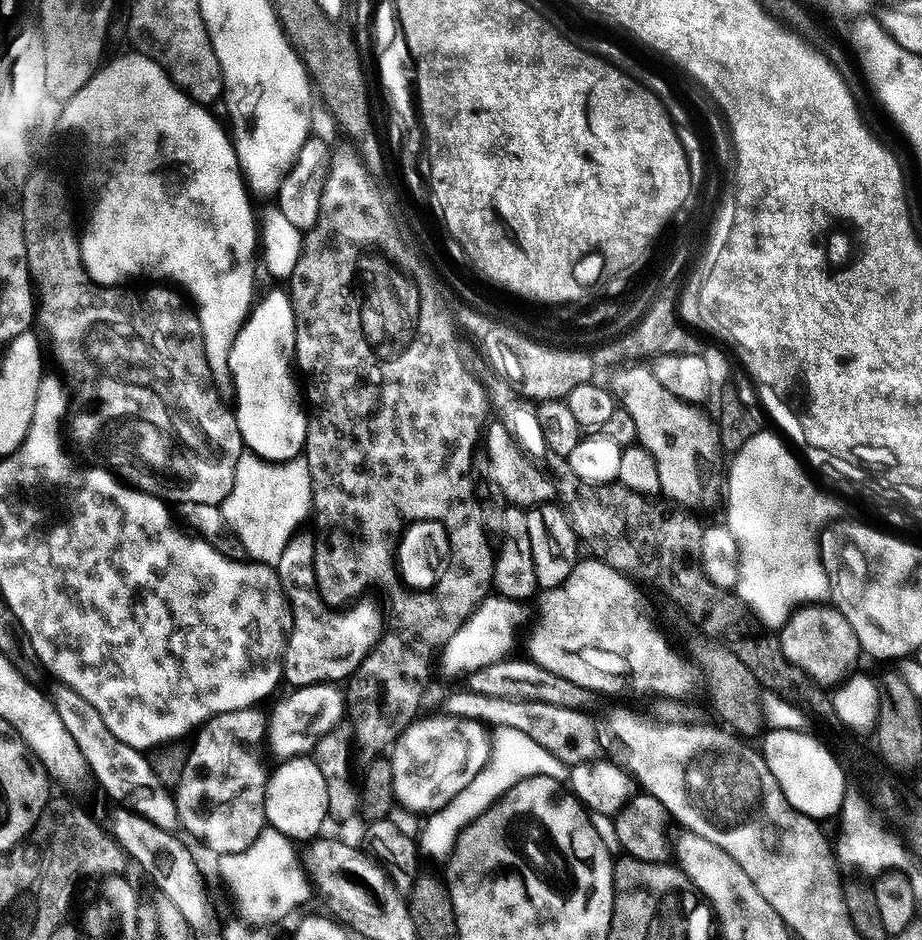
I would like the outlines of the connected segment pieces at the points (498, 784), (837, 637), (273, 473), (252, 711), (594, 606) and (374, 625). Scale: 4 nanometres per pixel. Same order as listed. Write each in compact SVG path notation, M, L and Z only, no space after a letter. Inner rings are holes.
M497 728L491 733L490 739L492 753L488 756L488 762L484 769L478 774L474 774L474 778L470 778L470 786L466 786L466 790L454 794L454 798L450 798L450 802L446 806L431 813L423 821L422 827L419 829L418 847L425 857L433 856L434 859L440 860L439 862L447 861L452 847L460 837L460 832L470 822L474 822L474 818L481 816L498 797L506 794L506 790L513 788L518 782L535 776L545 776L563 781L570 771L569 765L563 764L554 754L550 754L550 750L546 750L546 746L538 746L538 742L534 742L534 738L529 738L527 734L522 734L522 730Z
M828 602L805 604L789 614L789 618L778 630L782 653L820 686L841 683L853 671L856 659L861 659L860 643L850 622L842 618L837 608Z
M245 451L239 456L234 486L220 505L227 526L242 542L251 561L275 566L282 552L297 535L300 524L309 519L312 506L312 479L305 459L269 462Z
M253 706L211 716L195 733L181 781L174 789L179 827L208 848L216 844L220 856L246 850L266 827L264 799L270 768L264 765L264 752L266 756L268 716L260 710Z
M577 559L566 582L539 593L541 620L540 627L532 632L531 659L550 674L584 688L588 694L601 692L604 696L665 696L668 700L680 700L690 695L699 684L701 686L701 669L697 665L695 668L652 621L648 604L644 601L645 593L636 581L606 566L601 560L587 559Z
M316 598L308 603L308 620L304 620L304 636L300 636L300 620L290 620L284 642L283 683L289 689L311 684L336 684L347 681L368 652L379 643L385 631L380 612L372 604L349 607L345 616Z

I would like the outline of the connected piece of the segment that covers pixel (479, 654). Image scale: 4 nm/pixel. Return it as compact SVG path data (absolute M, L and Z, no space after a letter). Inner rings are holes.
M490 594L474 610L474 614L456 631L451 640L442 649L442 664L448 672L467 674L482 666L490 666L499 660L507 660L513 655L512 647L516 644L516 627L524 620L525 605L519 600L507 600L504 596Z

